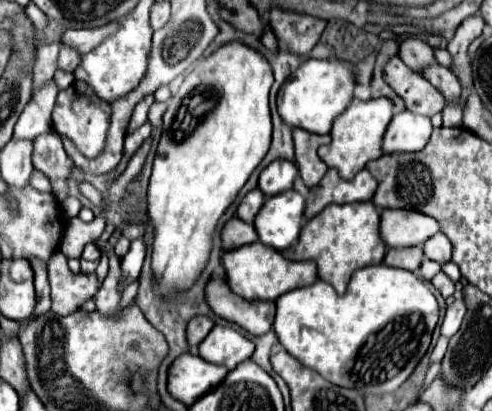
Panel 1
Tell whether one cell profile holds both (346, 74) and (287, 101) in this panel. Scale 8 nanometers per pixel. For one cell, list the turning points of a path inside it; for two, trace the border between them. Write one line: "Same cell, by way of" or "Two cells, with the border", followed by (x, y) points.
Same cell, by way of (292, 88)

